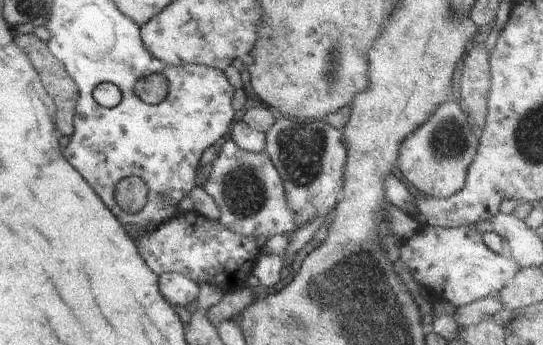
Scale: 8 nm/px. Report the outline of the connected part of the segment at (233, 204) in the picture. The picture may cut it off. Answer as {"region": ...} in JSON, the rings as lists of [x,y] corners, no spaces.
{"region":[[[227,137],[220,143],[212,171],[202,187],[220,208],[217,221],[232,232],[257,239],[258,236],[290,235],[297,228],[297,218],[289,207],[284,183],[266,151],[248,152]]]}

